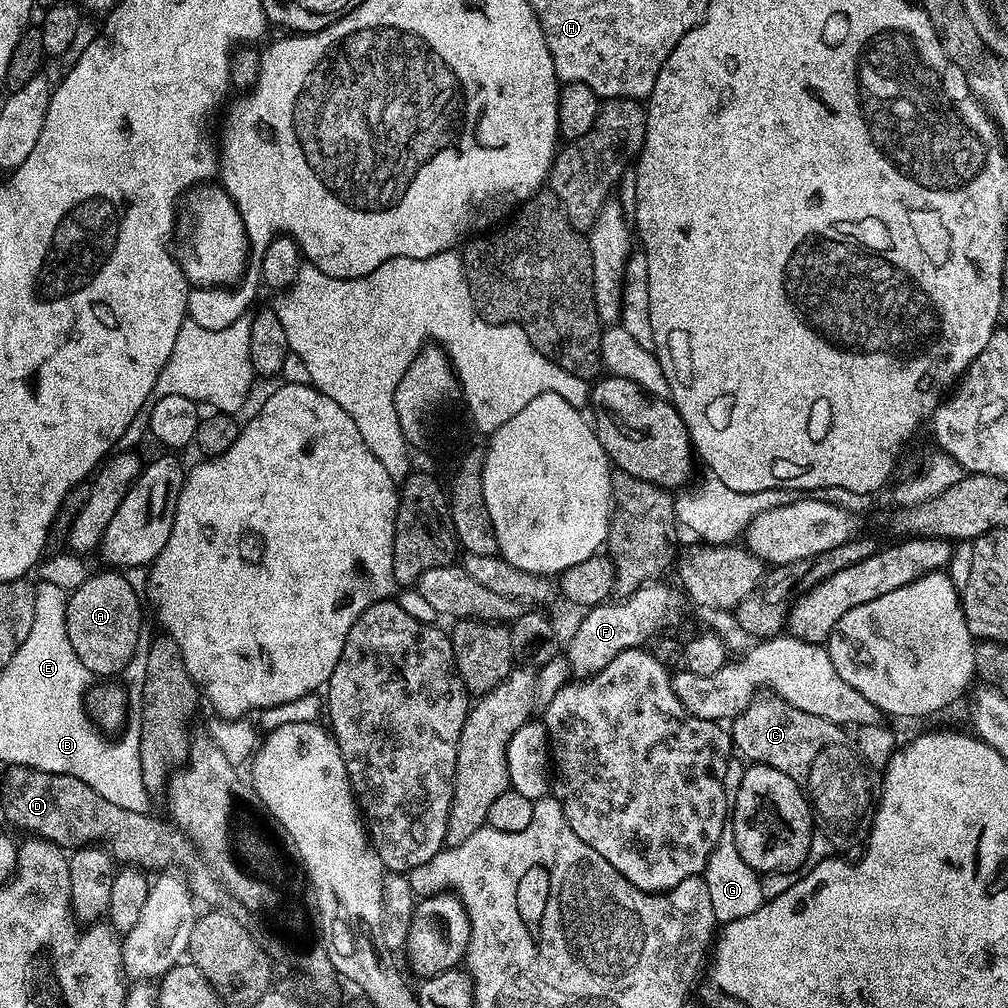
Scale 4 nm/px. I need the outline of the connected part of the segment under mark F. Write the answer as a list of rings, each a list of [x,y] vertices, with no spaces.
[[[664,583],[643,584],[634,594],[599,604],[597,608],[589,608],[581,615],[584,617],[566,649],[573,677],[593,676],[598,670],[610,666],[610,662],[614,662],[618,654],[647,645],[653,638],[659,637],[667,629],[664,627],[668,623],[679,618],[681,589],[671,588]]]

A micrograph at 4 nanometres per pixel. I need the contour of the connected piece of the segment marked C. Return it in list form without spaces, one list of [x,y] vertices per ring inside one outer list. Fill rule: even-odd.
[[[771,699],[753,700],[744,713],[731,721],[730,735],[735,751],[745,761],[774,766],[774,770],[782,770],[782,774],[788,776],[796,772],[796,768],[808,768],[804,756],[796,756],[796,736],[820,736],[820,724],[808,720],[808,715],[800,716],[802,710],[790,706],[785,700]]]

